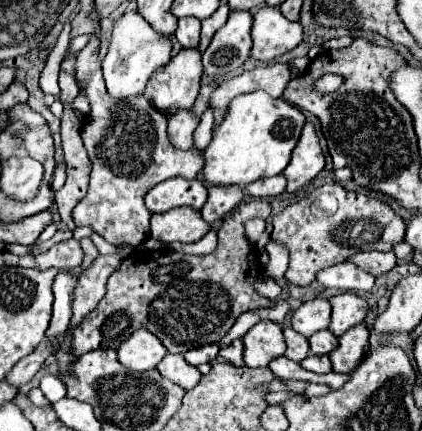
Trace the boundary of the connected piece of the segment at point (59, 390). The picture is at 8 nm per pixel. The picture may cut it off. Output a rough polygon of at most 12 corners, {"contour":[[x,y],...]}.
{"contour":[[57,375],[41,379],[41,391],[51,403],[65,397]]}

